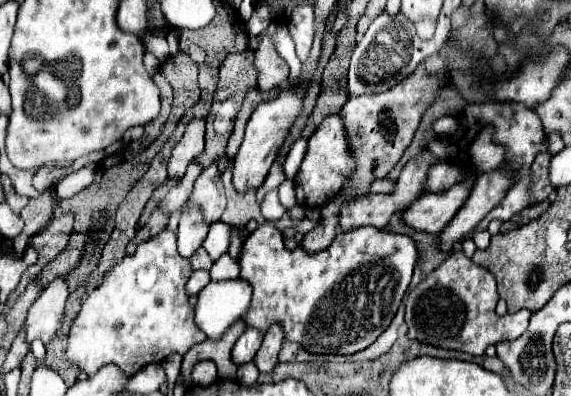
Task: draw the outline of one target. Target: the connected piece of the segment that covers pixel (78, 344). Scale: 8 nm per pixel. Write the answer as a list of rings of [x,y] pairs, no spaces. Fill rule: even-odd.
[[[161,231],[149,241],[143,241],[133,255],[127,255],[111,273],[107,273],[101,285],[89,293],[85,303],[81,305],[79,315],[75,317],[69,331],[67,357],[77,363],[87,375],[93,375],[107,363],[119,365],[125,373],[133,375],[141,367],[149,363],[161,363],[167,355],[179,353],[185,355],[195,343],[205,341],[205,333],[201,333],[193,321],[193,309],[189,307],[189,297],[185,293],[185,283],[191,277],[189,259],[183,259],[177,253],[177,241],[171,231]]]

